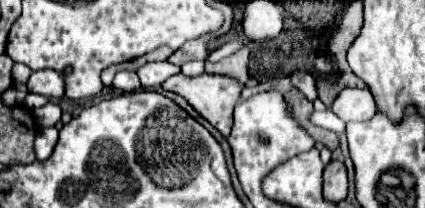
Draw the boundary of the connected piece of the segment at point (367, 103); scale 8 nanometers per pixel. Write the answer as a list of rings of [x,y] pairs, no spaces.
[[[345,88],[331,110],[345,122],[365,122],[375,116],[377,106],[369,88]]]

